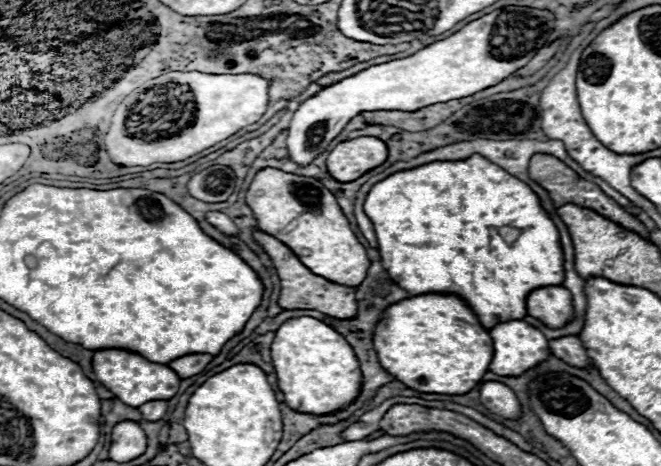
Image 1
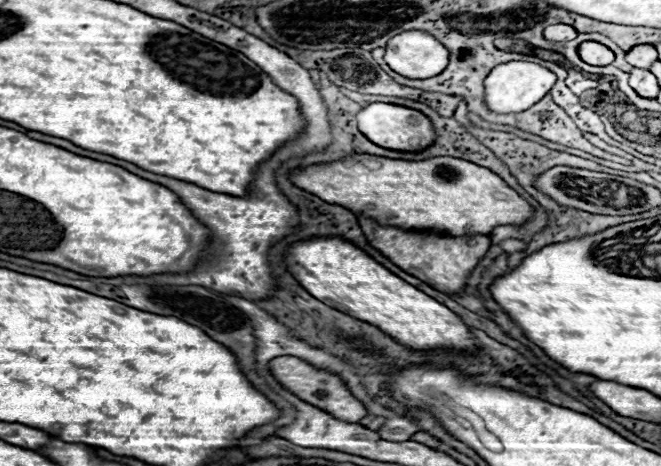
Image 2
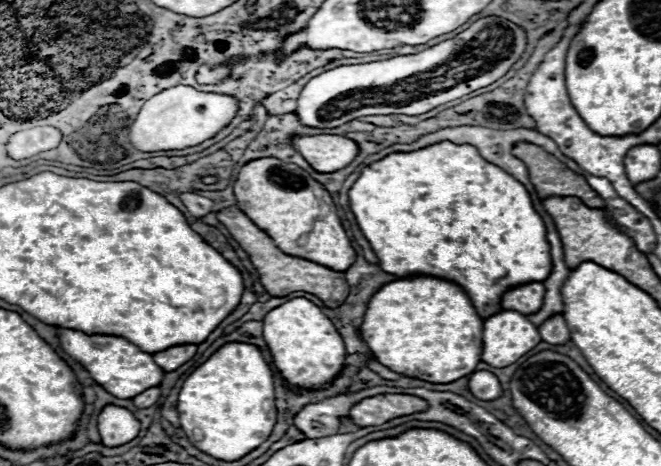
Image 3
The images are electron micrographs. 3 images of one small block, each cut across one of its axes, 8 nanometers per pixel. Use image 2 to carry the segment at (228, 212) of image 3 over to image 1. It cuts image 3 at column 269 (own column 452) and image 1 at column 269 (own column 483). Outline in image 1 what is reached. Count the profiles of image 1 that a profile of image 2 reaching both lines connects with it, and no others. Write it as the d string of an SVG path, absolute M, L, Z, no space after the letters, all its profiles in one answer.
M254 230L252 236L262 246L262 250L270 256L272 264L278 270L280 284L282 284L280 298L278 298L278 306L280 308L284 308L284 310L292 310L292 308L318 310L318 312L324 312L324 314L328 314L332 318L340 318L340 320L352 318L356 314L358 302L356 302L356 290L352 286L342 286L342 284L336 284L336 282L330 282L330 280L326 280L322 276L312 274L306 266L302 266L302 262L298 260L298 256L288 246L284 246L282 242L278 242L270 234L266 234L262 230Z

